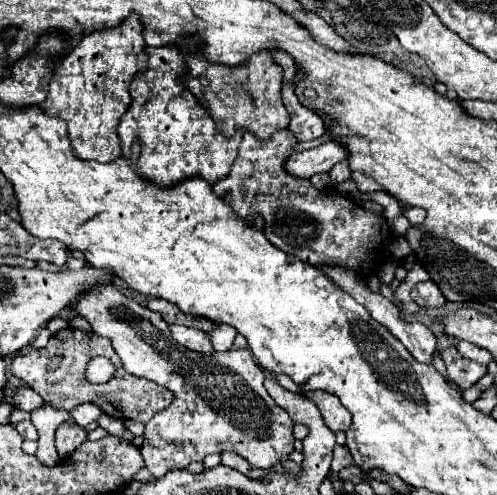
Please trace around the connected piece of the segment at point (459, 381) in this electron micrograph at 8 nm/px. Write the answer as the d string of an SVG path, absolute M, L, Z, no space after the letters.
M448 347L448 349L440 351L440 357L442 357L444 363L446 363L448 379L450 379L460 391L472 387L472 381L478 381L478 379L480 379L478 371L472 371L472 363L474 363L474 361L462 357L456 347Z

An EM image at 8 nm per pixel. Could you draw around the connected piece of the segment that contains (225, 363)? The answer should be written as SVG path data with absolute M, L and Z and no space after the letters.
M98 285L84 291L76 301L70 303L70 309L76 315L84 317L92 325L96 335L108 337L112 341L114 351L120 355L122 365L128 373L136 377L146 377L174 391L172 405L156 413L152 421L146 423L146 431L144 431L142 457L148 471L156 479L172 469L182 469L192 461L202 461L210 453L234 451L254 467L268 469L294 451L294 435L292 435L294 421L280 405L276 405L276 401L264 389L266 375L262 367L256 363L256 359L252 359L252 353L248 349L232 349L226 353L212 351L212 355L200 355L196 351L188 351L186 347L180 347L180 343L172 339L168 323L162 319L160 313L154 313L142 307L140 303L136 303L132 297L126 297L116 285Z

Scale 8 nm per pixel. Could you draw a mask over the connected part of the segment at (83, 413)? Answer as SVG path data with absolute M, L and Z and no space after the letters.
M84 403L84 407L76 407L76 411L72 411L70 415L74 417L76 425L80 425L80 427L86 427L88 423L96 421L96 419L98 419L102 413L98 411L98 407L92 407L92 405L86 405L86 403Z

